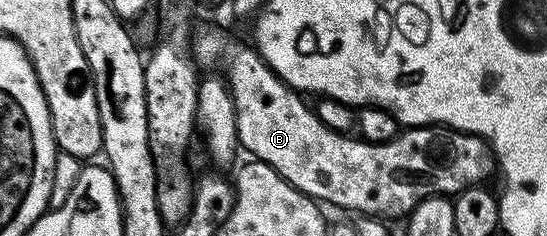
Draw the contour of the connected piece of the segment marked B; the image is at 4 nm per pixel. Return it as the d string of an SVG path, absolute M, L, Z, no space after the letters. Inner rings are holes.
M211 26L208 30L199 30L190 35L189 38L189 53L196 65L196 67L204 68L203 66L211 66L207 68L217 68L213 66L223 65L222 73L225 75L227 87L231 89L231 99L235 105L235 115L237 116L237 136L239 137L239 145L245 151L248 150L252 159L269 164L275 169L281 177L289 184L293 184L293 188L303 191L309 197L318 200L320 203L326 204L328 202L331 206L340 206L343 210L356 210L356 215L359 216L374 216L380 220L388 220L387 218L399 218L410 215L411 211L417 208L417 204L421 204L421 200L431 198L434 194L441 194L444 196L454 196L462 192L467 186L482 186L488 181L487 177L497 170L497 163L495 160L495 153L491 151L491 146L485 139L480 138L478 134L467 134L463 130L449 130L442 125L437 126L417 126L414 128L404 129L399 132L395 138L389 139L383 143L373 143L364 141L362 137L352 136L350 133L339 133L329 128L319 119L316 111L311 106L307 107L303 103L304 95L300 91L294 90L292 86L284 84L275 73L272 72L271 66L264 61L263 57L259 55L258 50L254 45L243 42L234 42L225 31L219 26Z

